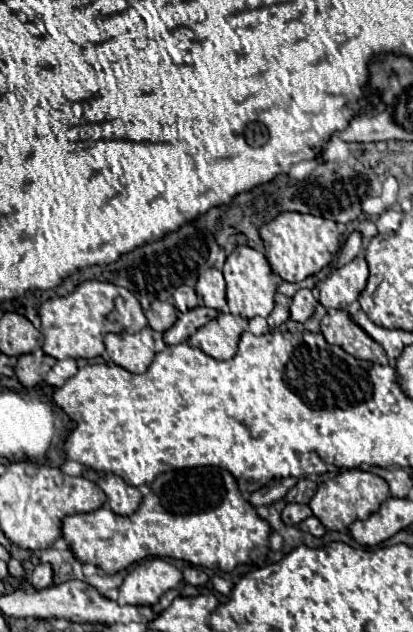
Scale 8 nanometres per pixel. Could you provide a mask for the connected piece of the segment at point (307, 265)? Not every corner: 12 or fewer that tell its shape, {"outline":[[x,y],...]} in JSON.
{"outline":[[279,213],[261,227],[271,269],[289,283],[341,247],[335,221]]}

